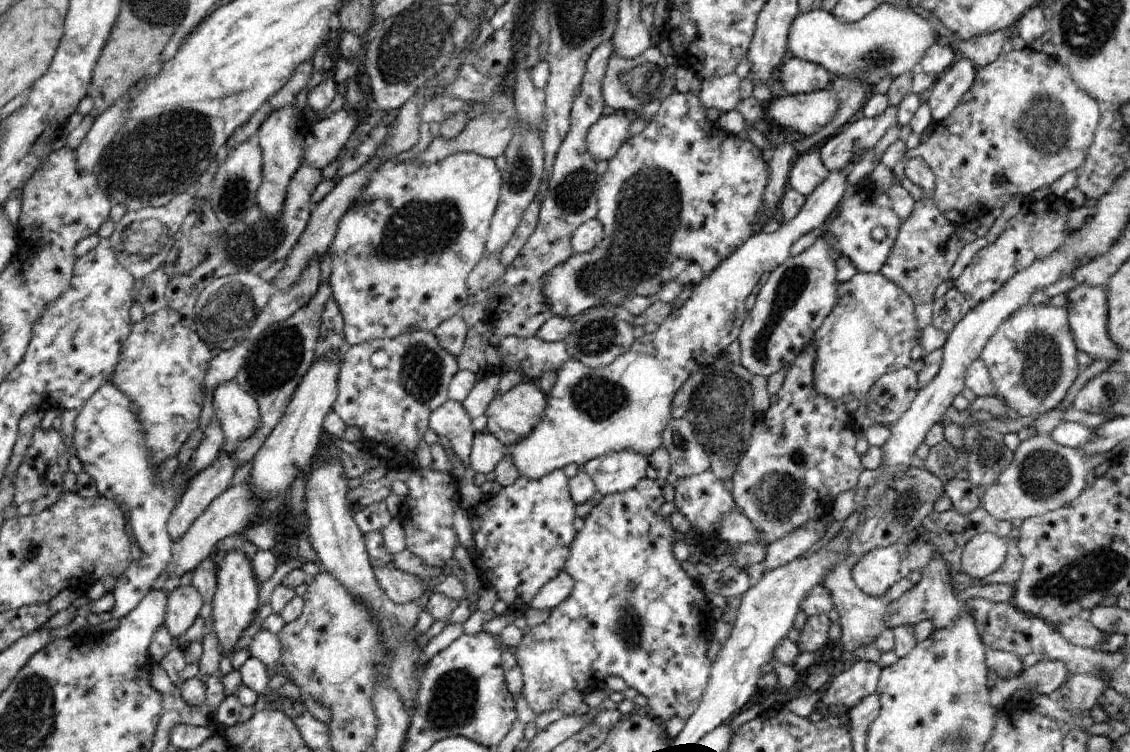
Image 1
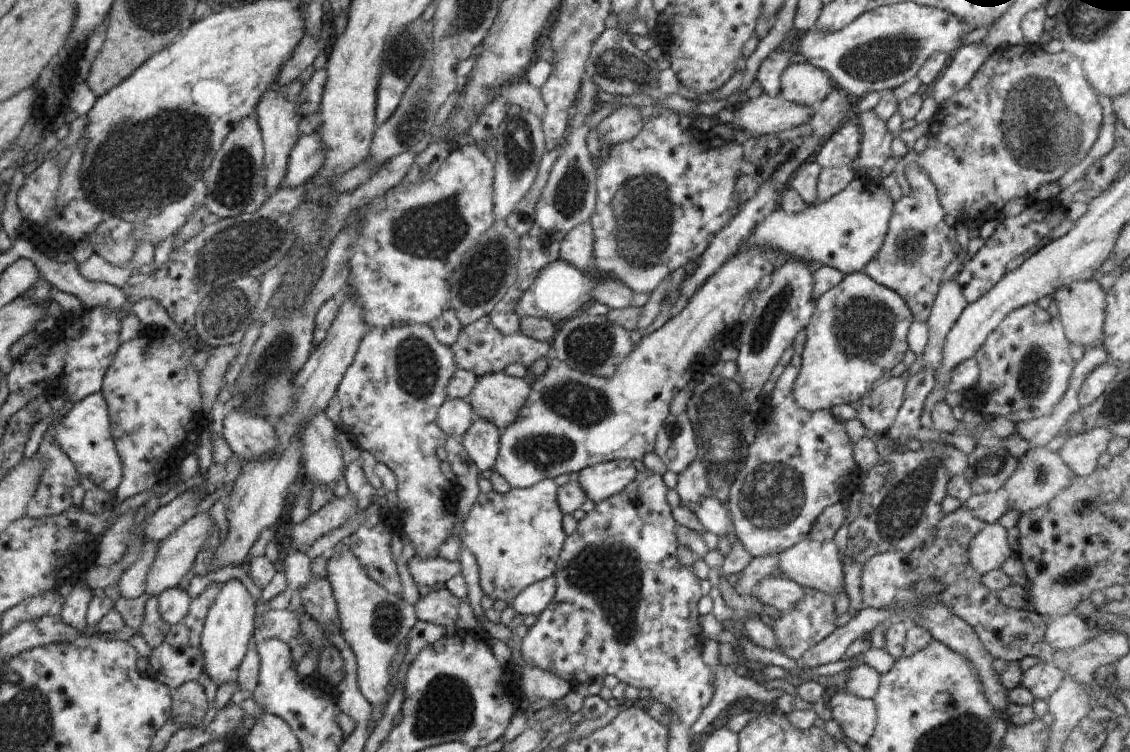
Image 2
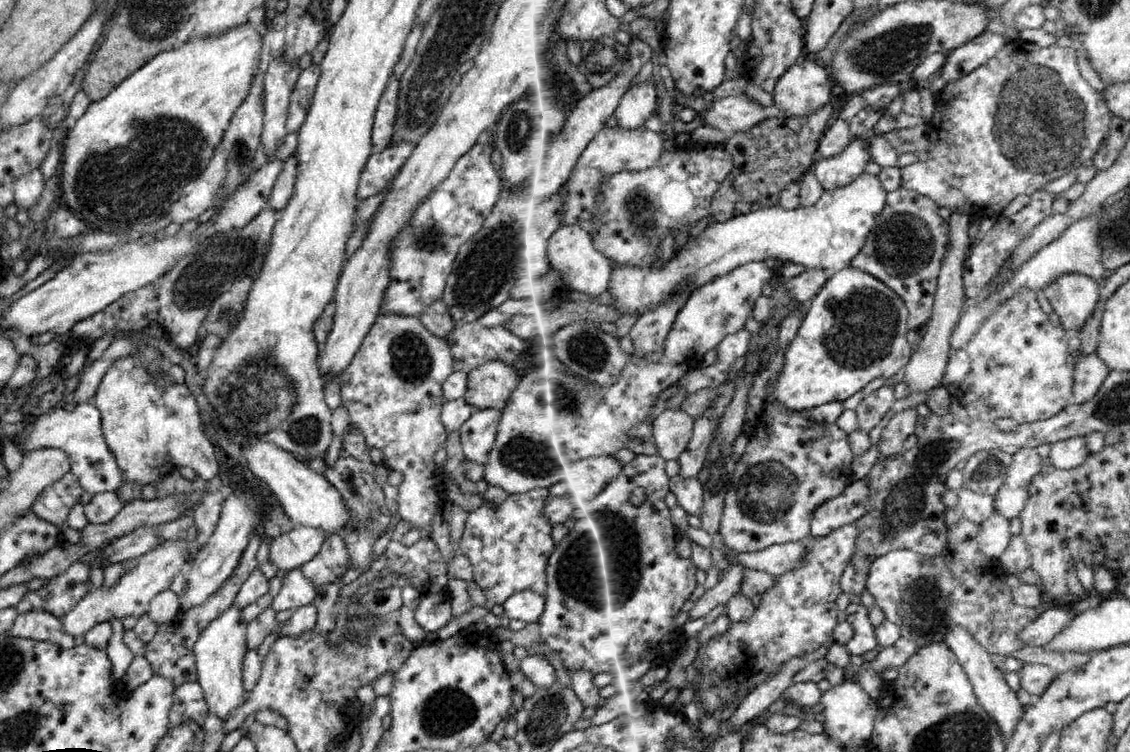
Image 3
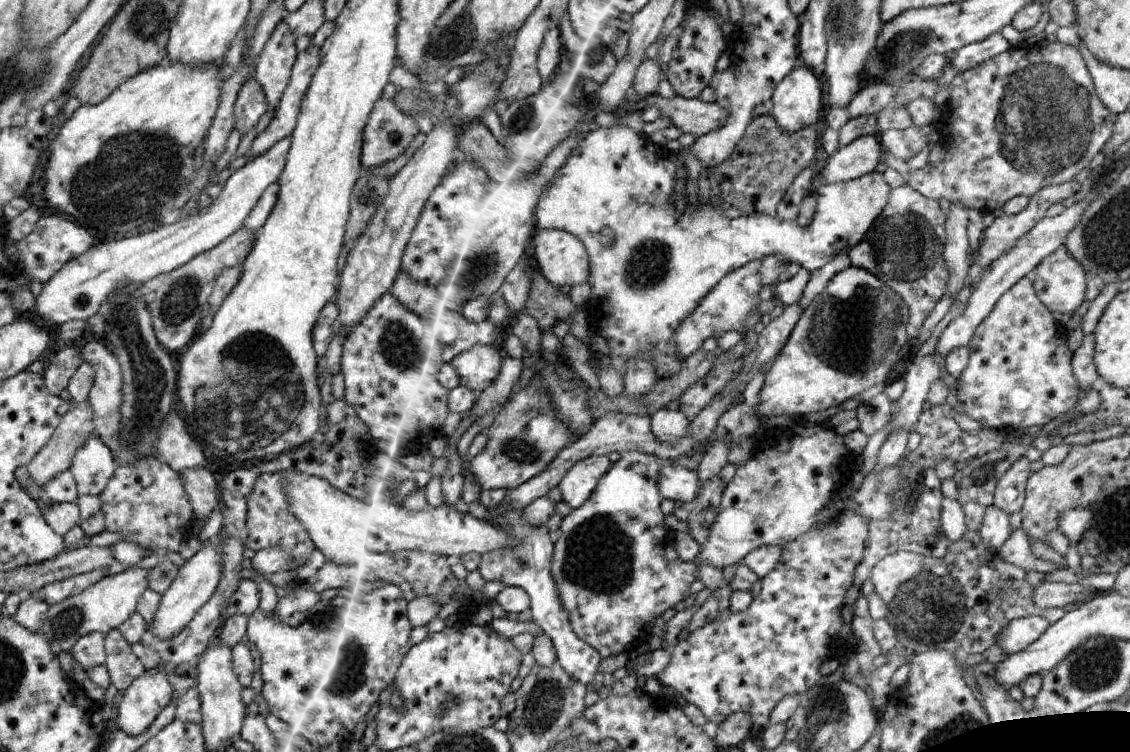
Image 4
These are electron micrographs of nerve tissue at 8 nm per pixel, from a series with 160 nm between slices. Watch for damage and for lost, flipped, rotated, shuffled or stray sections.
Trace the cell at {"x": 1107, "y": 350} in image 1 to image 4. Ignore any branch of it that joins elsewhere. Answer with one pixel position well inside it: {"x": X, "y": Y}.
{"x": 1062, "y": 286}

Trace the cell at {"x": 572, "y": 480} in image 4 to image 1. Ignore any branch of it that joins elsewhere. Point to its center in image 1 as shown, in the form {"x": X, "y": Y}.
{"x": 617, "y": 472}

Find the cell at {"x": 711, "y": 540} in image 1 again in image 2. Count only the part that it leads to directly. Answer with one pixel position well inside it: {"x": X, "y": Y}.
{"x": 692, "y": 485}

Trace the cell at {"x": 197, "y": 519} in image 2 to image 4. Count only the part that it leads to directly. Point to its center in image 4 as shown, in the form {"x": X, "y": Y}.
{"x": 104, "y": 607}

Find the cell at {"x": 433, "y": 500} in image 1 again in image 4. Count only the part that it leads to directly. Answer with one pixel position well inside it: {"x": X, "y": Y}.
{"x": 390, "y": 363}

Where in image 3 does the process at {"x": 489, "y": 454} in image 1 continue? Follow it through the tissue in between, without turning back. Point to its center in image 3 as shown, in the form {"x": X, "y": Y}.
{"x": 478, "y": 435}

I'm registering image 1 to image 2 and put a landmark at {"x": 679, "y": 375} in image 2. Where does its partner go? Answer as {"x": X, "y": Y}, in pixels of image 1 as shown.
{"x": 679, "y": 375}

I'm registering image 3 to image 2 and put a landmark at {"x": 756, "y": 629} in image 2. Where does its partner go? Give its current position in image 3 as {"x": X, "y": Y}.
{"x": 755, "y": 625}

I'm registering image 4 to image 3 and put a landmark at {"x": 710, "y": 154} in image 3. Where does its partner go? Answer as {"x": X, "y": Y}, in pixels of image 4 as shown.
{"x": 713, "y": 154}

